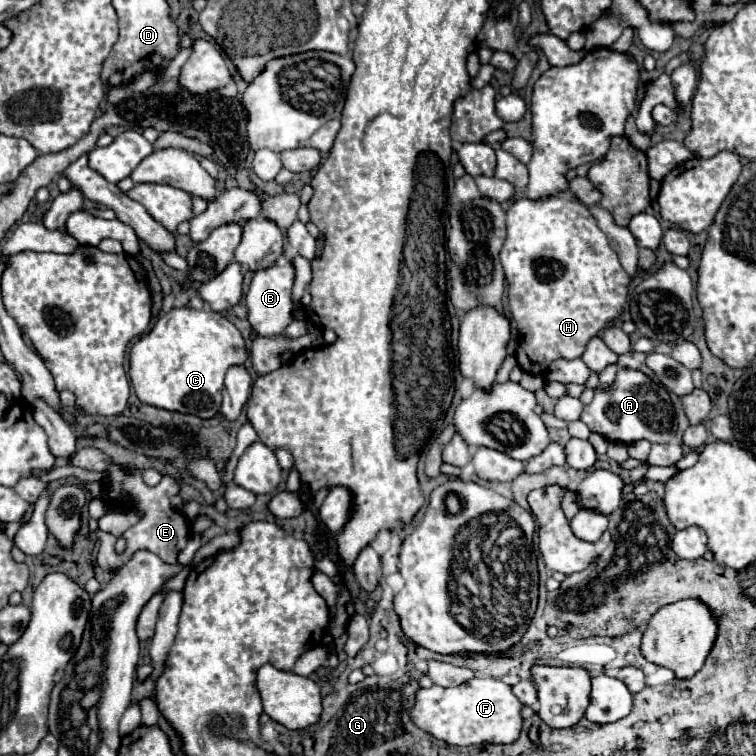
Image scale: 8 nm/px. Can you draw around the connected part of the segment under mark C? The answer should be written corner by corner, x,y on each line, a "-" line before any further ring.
173,308
131,346
129,360
129,376
143,404
213,418
221,408
223,378
231,366
245,364
247,348
241,332
223,314

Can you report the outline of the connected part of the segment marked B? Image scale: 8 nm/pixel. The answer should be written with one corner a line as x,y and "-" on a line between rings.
281,258
277,264
255,272
249,292
247,292
247,308
249,308
247,320
261,336
275,336
277,332
283,332
289,326
289,322
293,320
293,316
291,316
293,280
295,280
295,268
293,268
293,262
287,258

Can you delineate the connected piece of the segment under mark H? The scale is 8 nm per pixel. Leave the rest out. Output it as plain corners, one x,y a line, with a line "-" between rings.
547,196
539,200
515,198
507,208
507,240
501,250
501,264
509,282
509,308
519,328
517,362
529,374
543,374
557,358
579,358
585,344
615,322
627,302
631,278
621,268
617,254
589,216
589,210
571,198

